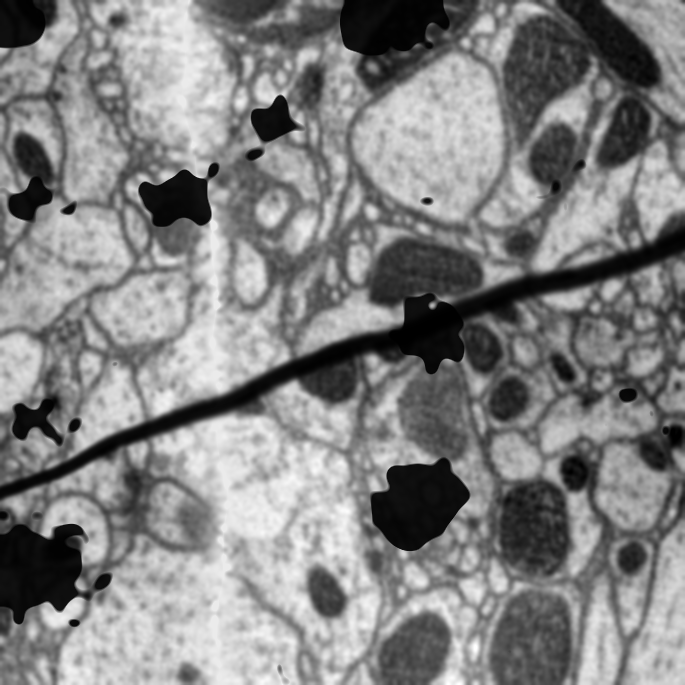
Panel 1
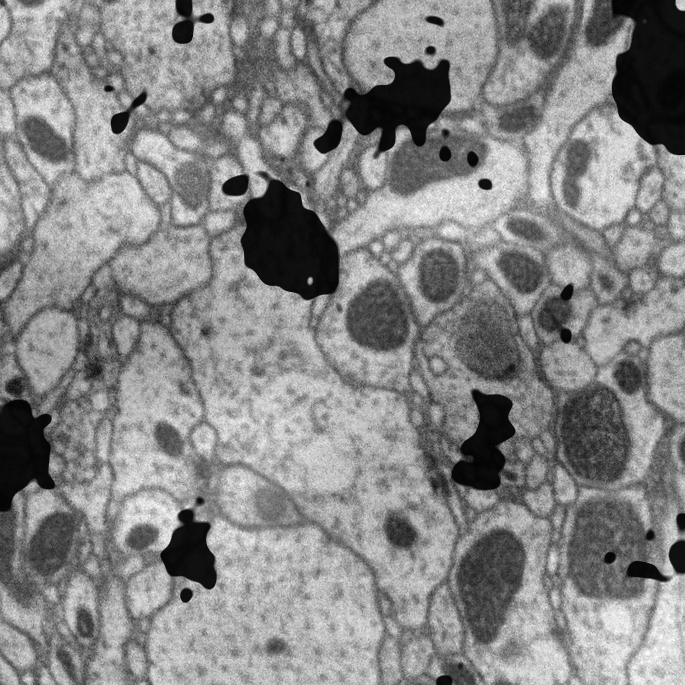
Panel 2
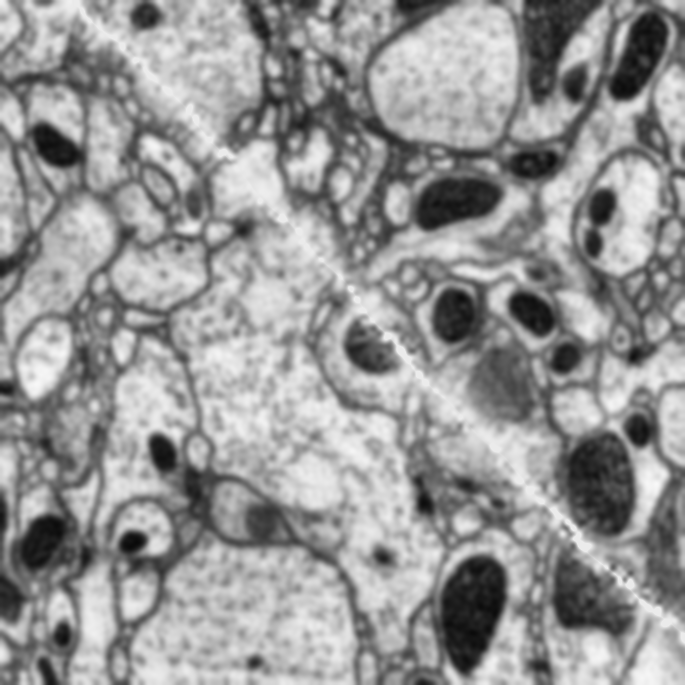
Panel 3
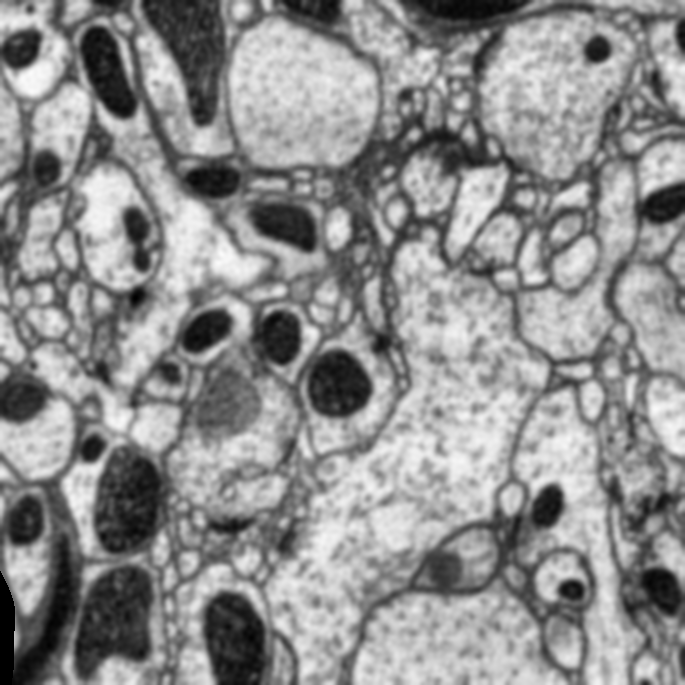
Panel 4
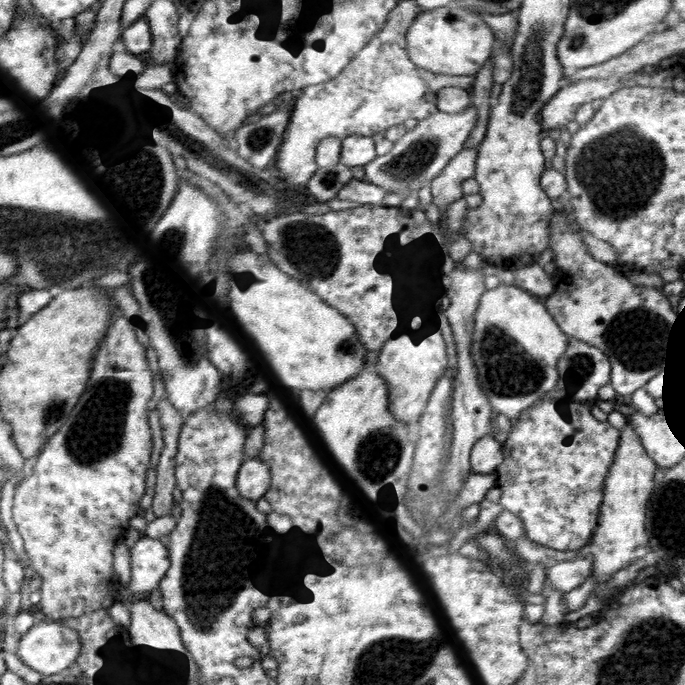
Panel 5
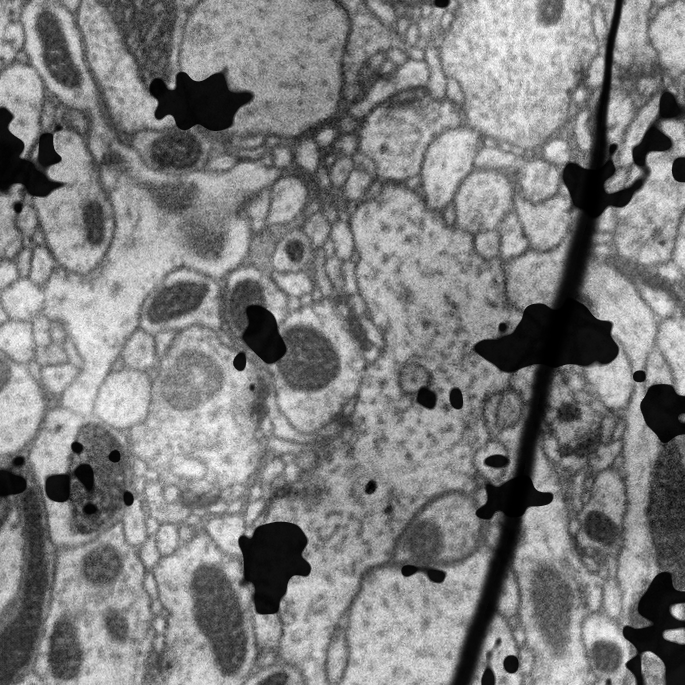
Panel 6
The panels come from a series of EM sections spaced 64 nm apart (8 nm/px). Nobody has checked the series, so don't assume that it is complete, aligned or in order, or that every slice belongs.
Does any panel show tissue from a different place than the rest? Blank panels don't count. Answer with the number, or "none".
5

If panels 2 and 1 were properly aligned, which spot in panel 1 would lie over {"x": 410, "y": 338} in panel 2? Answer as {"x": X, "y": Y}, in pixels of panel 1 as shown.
{"x": 360, "y": 396}

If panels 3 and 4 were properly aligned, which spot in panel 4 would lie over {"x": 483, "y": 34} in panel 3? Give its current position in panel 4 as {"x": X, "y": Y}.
{"x": 263, "y": 56}

